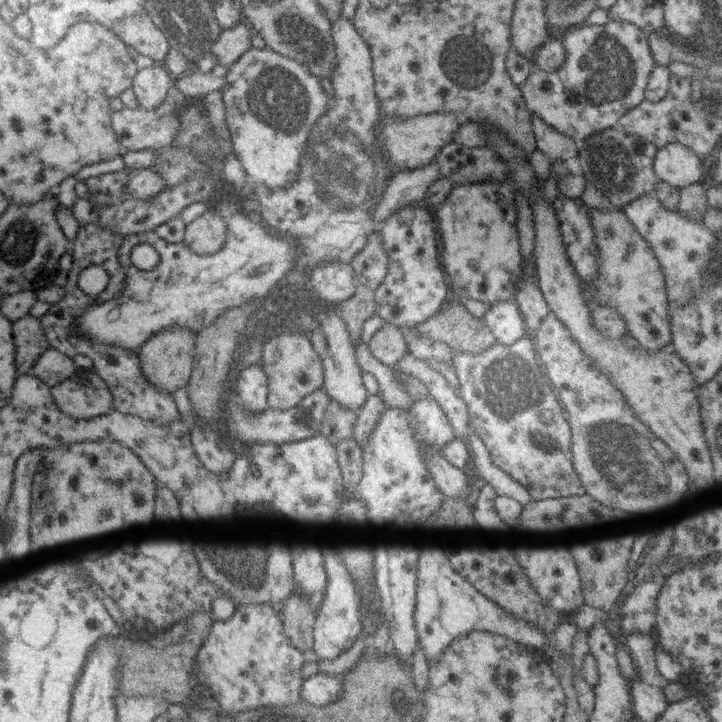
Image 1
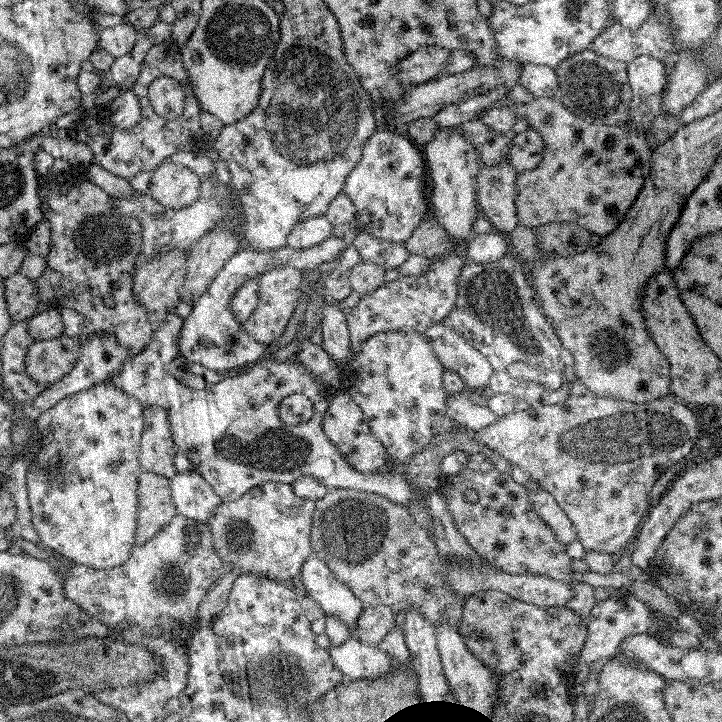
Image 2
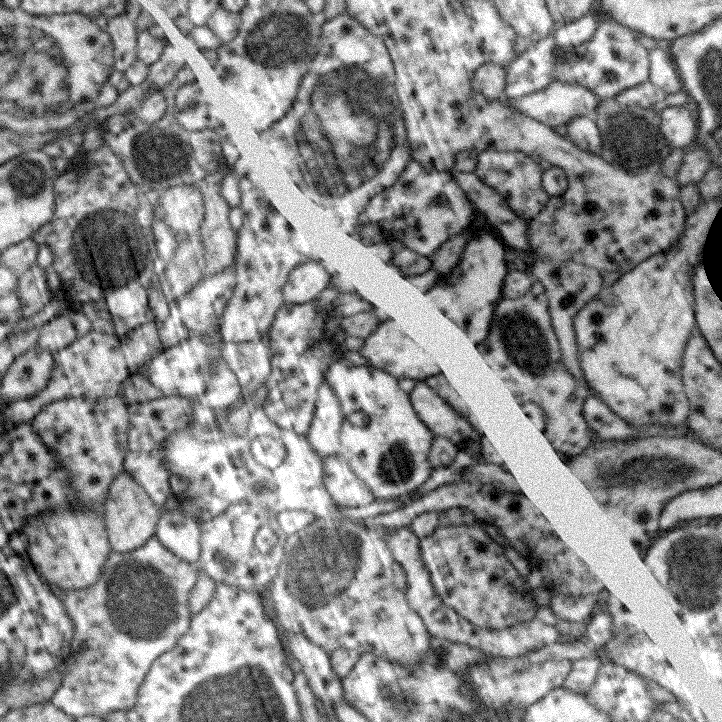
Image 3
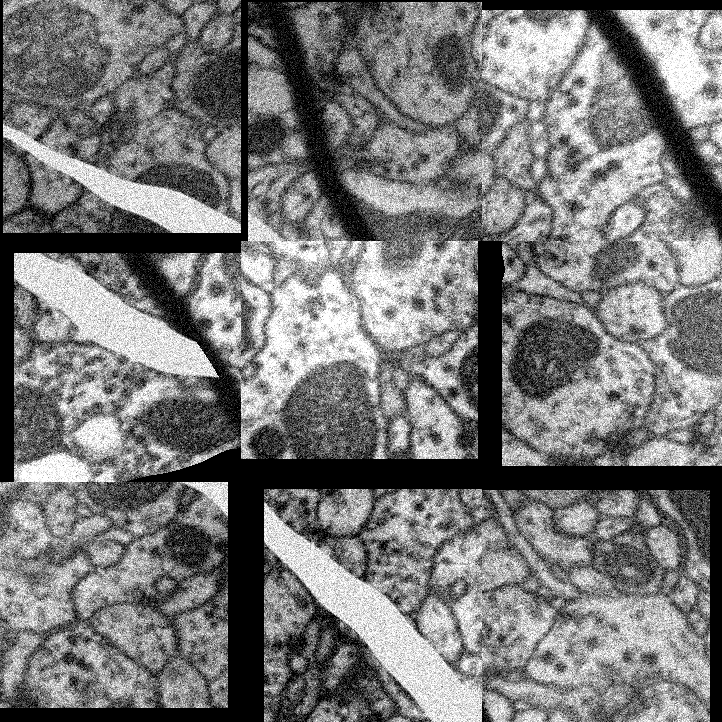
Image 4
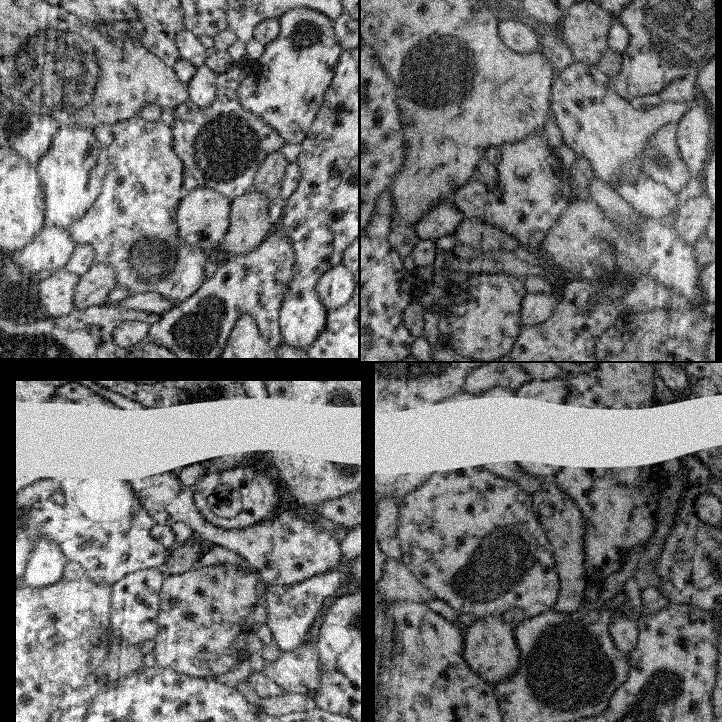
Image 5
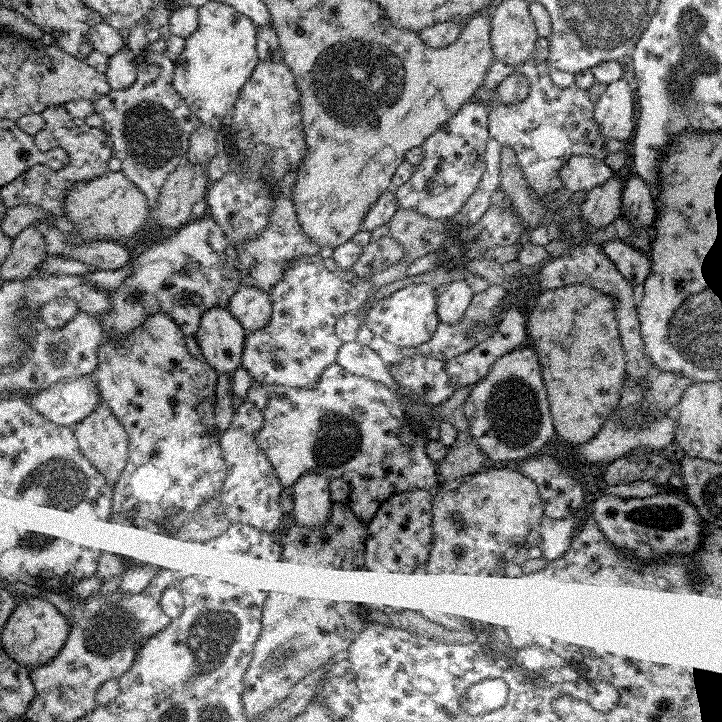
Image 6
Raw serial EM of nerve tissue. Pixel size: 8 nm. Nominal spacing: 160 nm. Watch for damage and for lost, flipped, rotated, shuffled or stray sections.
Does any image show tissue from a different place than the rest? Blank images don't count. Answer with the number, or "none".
none

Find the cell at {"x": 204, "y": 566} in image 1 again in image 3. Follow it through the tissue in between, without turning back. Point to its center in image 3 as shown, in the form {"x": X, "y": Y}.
{"x": 230, "y": 557}

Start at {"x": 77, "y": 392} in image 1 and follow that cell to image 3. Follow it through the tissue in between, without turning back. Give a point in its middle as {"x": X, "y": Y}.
{"x": 29, "y": 376}

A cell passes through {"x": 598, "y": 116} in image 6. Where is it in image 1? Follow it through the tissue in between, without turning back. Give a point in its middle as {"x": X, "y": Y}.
{"x": 675, "y": 165}

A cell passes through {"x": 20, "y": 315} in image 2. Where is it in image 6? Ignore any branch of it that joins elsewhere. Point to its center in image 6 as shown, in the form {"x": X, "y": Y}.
{"x": 29, "y": 250}

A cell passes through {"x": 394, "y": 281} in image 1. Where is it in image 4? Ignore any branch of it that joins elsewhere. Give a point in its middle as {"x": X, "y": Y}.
{"x": 520, "y": 619}

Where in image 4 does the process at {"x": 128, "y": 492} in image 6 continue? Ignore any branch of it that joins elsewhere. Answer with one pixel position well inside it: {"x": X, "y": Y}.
{"x": 219, "y": 640}

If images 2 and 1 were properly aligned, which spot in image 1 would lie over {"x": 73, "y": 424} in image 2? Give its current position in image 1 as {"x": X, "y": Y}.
{"x": 81, "y": 468}

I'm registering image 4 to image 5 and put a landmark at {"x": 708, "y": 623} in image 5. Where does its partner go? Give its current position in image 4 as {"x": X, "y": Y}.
{"x": 350, "y": 262}

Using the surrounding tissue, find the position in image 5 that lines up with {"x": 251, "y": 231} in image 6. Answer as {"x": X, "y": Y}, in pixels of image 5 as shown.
{"x": 331, "y": 226}

